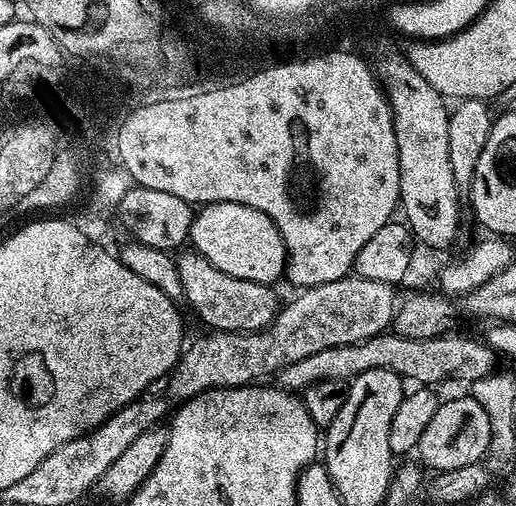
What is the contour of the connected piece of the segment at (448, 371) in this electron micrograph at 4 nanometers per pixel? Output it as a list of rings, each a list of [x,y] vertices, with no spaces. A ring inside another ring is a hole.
[[[384,331],[378,333],[376,337],[358,341],[355,345],[329,347],[325,351],[317,351],[317,355],[297,359],[297,363],[289,363],[289,367],[285,367],[279,372],[277,381],[282,388],[288,391],[302,391],[321,379],[347,381],[370,369],[388,369],[408,382],[415,381],[411,383],[416,386],[435,387],[438,386],[438,381],[470,383],[496,372],[497,354],[494,349],[487,346],[486,340],[477,341],[473,337],[451,336],[409,339],[400,337],[394,331]]]

